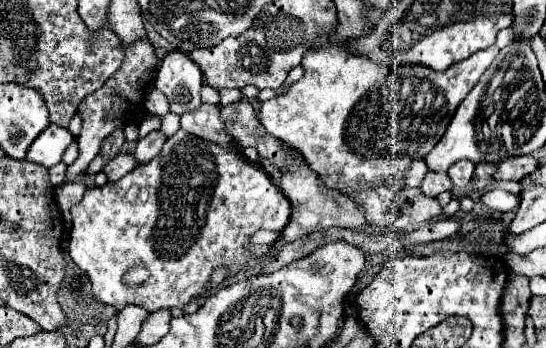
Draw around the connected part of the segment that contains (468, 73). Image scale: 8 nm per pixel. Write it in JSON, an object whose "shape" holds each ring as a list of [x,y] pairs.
{"shape":[[[333,33],[327,35],[319,49],[303,57],[305,75],[291,87],[287,95],[261,103],[259,121],[267,133],[297,149],[329,191],[351,195],[381,185],[387,185],[393,191],[403,191],[407,187],[405,171],[409,169],[411,161],[423,159],[439,143],[459,103],[475,87],[485,69],[495,61],[499,49],[493,45],[477,51],[471,55],[471,59],[449,67],[445,75],[435,75],[435,71],[427,71],[427,67],[401,67],[399,71],[387,71],[387,67],[371,63],[371,59],[349,55],[345,45],[331,41],[331,37]]]}

